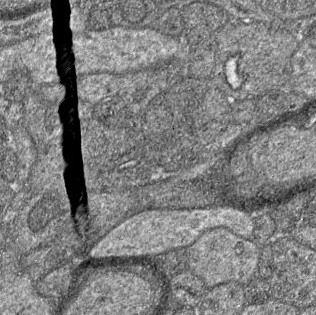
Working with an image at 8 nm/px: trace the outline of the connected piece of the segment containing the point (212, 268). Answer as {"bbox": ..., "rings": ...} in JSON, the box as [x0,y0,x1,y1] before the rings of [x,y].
{"bbox":[186,227,261,289],"rings":[[[218,227],[205,231],[186,248],[187,269],[199,277],[208,289],[227,282],[248,284],[256,275],[261,246],[253,239],[244,239],[230,230]]]}

